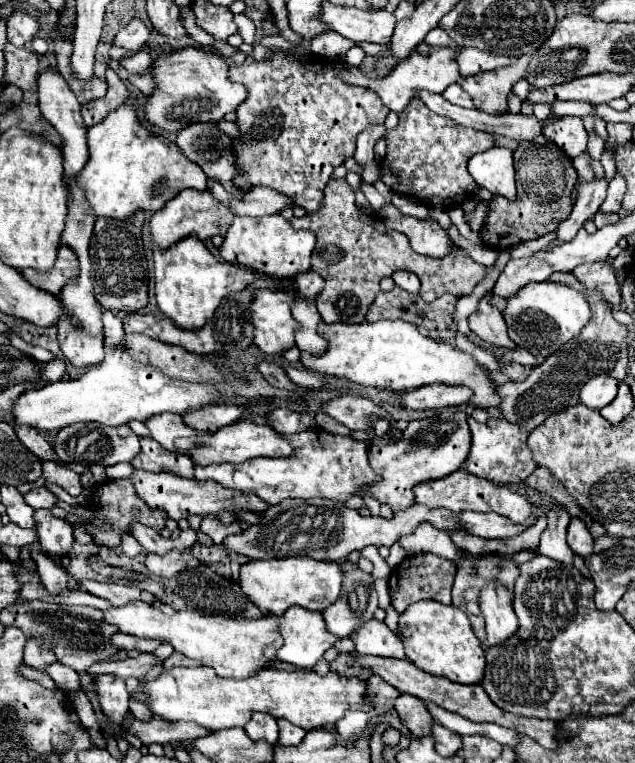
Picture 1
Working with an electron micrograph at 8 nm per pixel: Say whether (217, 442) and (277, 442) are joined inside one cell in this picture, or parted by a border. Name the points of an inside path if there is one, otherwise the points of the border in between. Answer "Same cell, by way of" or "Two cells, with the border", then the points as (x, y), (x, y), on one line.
Same cell, by way of (247, 444)

